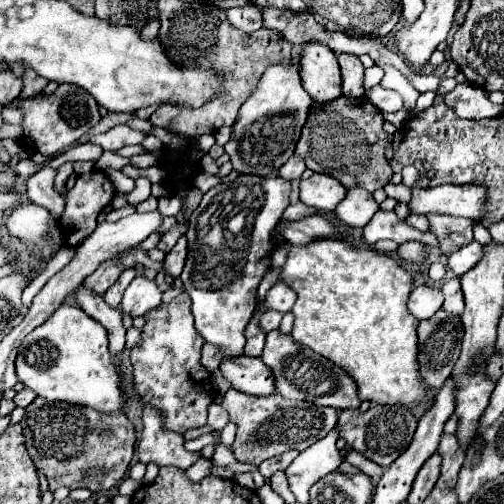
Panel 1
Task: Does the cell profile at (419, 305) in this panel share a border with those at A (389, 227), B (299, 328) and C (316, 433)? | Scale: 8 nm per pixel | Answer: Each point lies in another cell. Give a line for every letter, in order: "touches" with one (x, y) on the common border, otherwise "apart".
A: apart
B: touches (407, 307)
C: apart

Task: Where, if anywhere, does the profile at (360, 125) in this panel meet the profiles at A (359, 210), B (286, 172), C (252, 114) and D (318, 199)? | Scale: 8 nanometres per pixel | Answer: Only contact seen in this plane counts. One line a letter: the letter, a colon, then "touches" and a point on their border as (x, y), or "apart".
A: touches (360, 189)
B: touches (303, 158)
C: touches (302, 128)
D: touches (333, 178)

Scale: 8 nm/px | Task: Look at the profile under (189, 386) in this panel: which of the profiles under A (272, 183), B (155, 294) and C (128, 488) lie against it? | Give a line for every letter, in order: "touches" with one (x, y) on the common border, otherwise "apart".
A: touches (193, 317)
B: touches (152, 308)
C: apart

